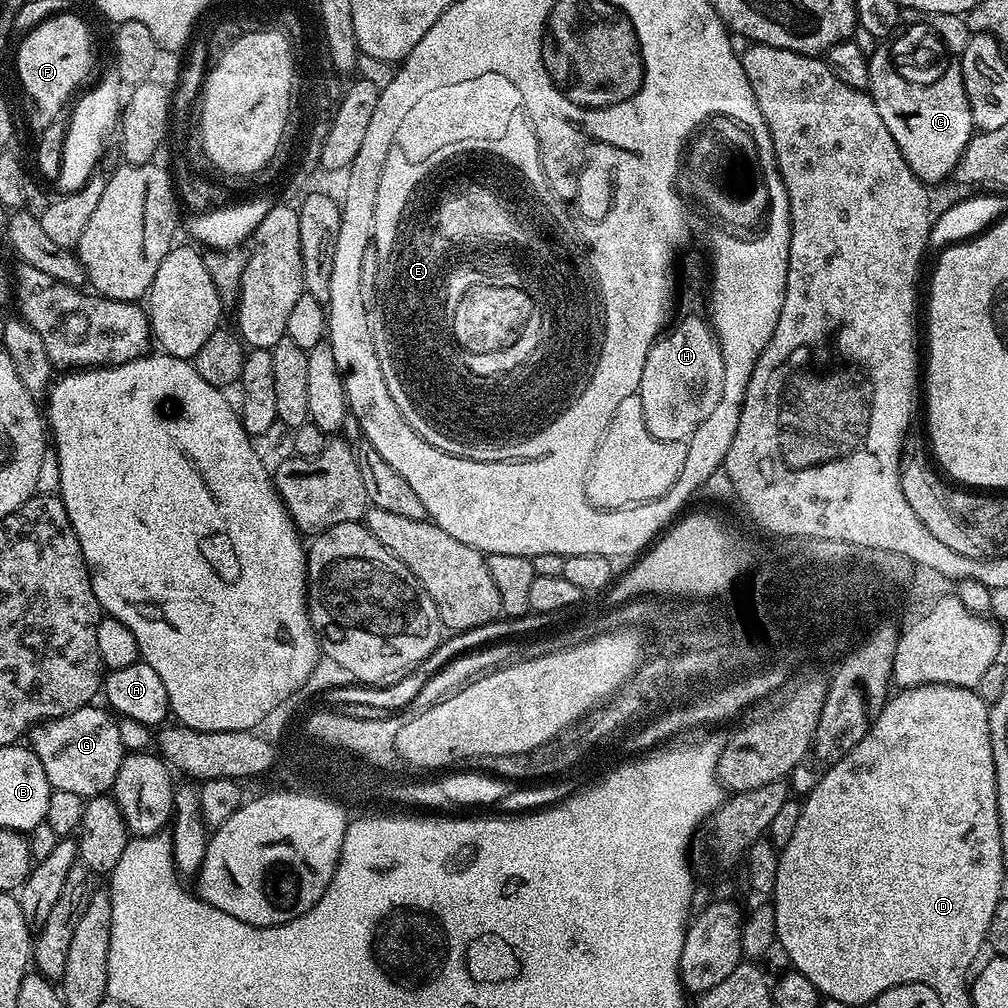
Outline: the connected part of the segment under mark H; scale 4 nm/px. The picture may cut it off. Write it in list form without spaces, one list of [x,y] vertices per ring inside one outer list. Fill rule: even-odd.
[[[700,320],[679,321],[678,326],[672,326],[672,336],[648,356],[648,368],[644,368],[644,404],[642,418],[645,420],[646,430],[662,442],[687,442],[691,440],[694,430],[710,418],[712,404],[716,403],[716,396],[722,396],[724,385],[720,383],[720,368],[724,365],[723,349],[712,344],[712,336],[708,336],[708,328],[700,324]]]

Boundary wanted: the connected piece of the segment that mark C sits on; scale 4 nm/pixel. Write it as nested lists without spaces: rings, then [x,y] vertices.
[[[873,51],[869,55],[868,69],[870,78],[866,91],[872,97],[874,106],[878,106],[878,114],[882,117],[882,122],[886,122],[886,130],[890,130],[890,138],[898,142],[898,150],[902,150],[902,158],[906,160],[912,173],[928,186],[933,186],[932,184],[946,179],[947,176],[951,177],[955,173],[960,155],[974,135],[970,102],[966,98],[966,86],[962,82],[959,63],[952,63],[948,76],[944,76],[944,80],[940,80],[940,84],[935,84],[933,88],[908,88],[904,80],[896,80],[896,76],[892,76],[892,68],[888,68],[888,63],[884,60],[884,52]]]

